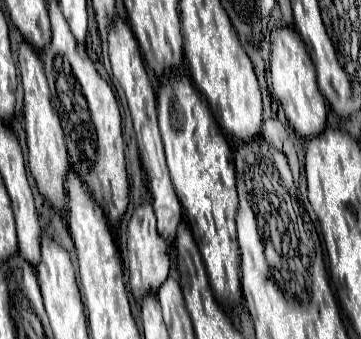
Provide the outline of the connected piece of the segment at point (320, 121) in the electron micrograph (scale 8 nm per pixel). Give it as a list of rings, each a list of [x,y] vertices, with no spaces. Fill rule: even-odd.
[[[282,26],[272,32],[272,56],[270,56],[270,78],[272,90],[284,108],[288,124],[302,138],[318,136],[326,126],[326,100],[316,86],[316,70],[308,56],[308,50],[298,38],[294,28]]]

